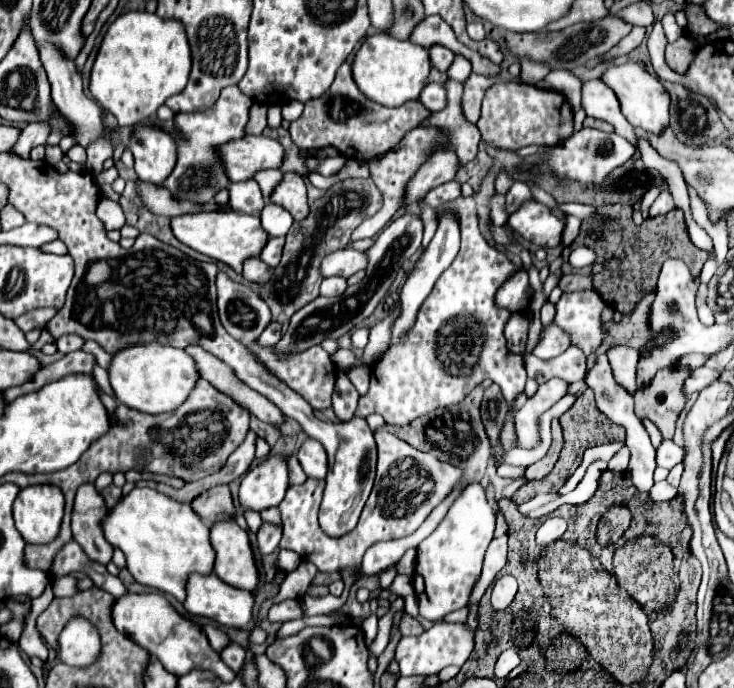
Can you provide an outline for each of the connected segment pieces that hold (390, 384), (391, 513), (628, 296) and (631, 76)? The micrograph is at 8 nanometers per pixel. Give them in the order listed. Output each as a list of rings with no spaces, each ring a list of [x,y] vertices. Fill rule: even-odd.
[[[461,198],[461,202],[465,202],[459,210],[461,250],[453,264],[437,278],[431,294],[417,314],[413,330],[371,370],[369,392],[361,396],[355,414],[367,418],[375,412],[381,414],[387,424],[405,424],[435,408],[461,402],[477,384],[483,382],[483,378],[489,378],[501,386],[508,404],[502,431],[514,431],[514,447],[533,450],[541,442],[539,418],[567,394],[567,382],[561,378],[551,378],[549,382],[539,384],[537,392],[519,410],[514,424],[511,408],[515,396],[526,384],[527,373],[522,357],[507,350],[503,330],[511,318],[511,312],[495,308],[493,296],[515,266],[503,252],[483,240],[477,228],[473,198]]]
[[[374,432],[377,442],[377,476],[371,496],[361,512],[359,524],[353,532],[329,538],[317,524],[317,512],[325,490],[325,480],[309,478],[301,486],[289,486],[283,502],[279,504],[281,522],[283,522],[283,540],[281,548],[295,550],[303,560],[313,562],[321,572],[341,572],[345,568],[361,566],[365,550],[379,540],[397,540],[413,534],[431,510],[455,488],[461,480],[463,470],[451,462],[441,462],[433,454],[417,452],[407,442],[387,432]]]
[[[613,204],[613,206],[603,206],[601,212],[609,214],[609,216],[615,216],[615,220],[607,226],[607,232],[603,234],[603,238],[599,238],[593,246],[593,250],[597,252],[597,262],[603,262],[609,256],[617,256],[621,260],[621,268],[617,272],[603,270],[603,272],[593,276],[593,282],[595,282],[595,288],[599,292],[609,292],[605,302],[609,302],[621,314],[627,314],[633,308],[633,304],[645,292],[655,290],[659,270],[661,270],[661,266],[667,258],[681,258],[685,264],[691,264],[691,274],[701,272],[701,268],[707,260],[707,254],[697,250],[691,244],[691,240],[687,236],[685,218],[683,218],[683,212],[679,208],[665,214],[665,216],[647,218],[647,220],[643,220],[641,226],[633,224],[631,206]]]
[[[625,62],[621,66],[609,64],[609,68],[601,76],[601,80],[609,88],[613,88],[613,92],[617,94],[617,98],[621,102],[621,112],[631,122],[631,126],[641,128],[649,134],[663,134],[669,128],[669,106],[671,106],[669,92],[643,66],[639,66],[635,62]]]

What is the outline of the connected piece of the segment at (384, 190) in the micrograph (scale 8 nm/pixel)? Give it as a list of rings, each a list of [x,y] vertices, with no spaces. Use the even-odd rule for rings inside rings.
[[[413,128],[413,130],[409,130],[409,134],[405,134],[405,138],[401,138],[401,142],[393,150],[389,150],[389,154],[383,154],[381,158],[373,158],[373,162],[367,162],[371,178],[377,184],[377,188],[381,190],[381,194],[383,194],[383,208],[373,218],[367,218],[361,226],[357,226],[357,230],[353,230],[351,240],[373,238],[397,214],[397,210],[405,208],[403,206],[405,182],[429,158],[429,152],[433,150],[433,146],[439,146],[443,140],[445,138],[435,128]]]

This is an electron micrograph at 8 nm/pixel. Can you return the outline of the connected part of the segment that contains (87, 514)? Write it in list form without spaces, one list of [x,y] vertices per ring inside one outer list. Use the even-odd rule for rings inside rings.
[[[83,484],[77,490],[73,506],[73,540],[79,542],[89,558],[101,564],[107,564],[113,556],[113,546],[109,546],[105,532],[101,530],[101,520],[105,514],[105,498],[95,490],[93,484]]]

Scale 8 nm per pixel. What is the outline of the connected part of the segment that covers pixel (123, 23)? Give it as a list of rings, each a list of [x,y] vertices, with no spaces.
[[[127,12],[121,14],[105,32],[101,48],[97,52],[93,70],[91,70],[91,96],[109,110],[120,126],[137,124],[157,112],[157,108],[173,94],[179,94],[189,78],[191,70],[191,50],[185,36],[185,28],[177,20],[161,20],[157,14],[149,12]]]

